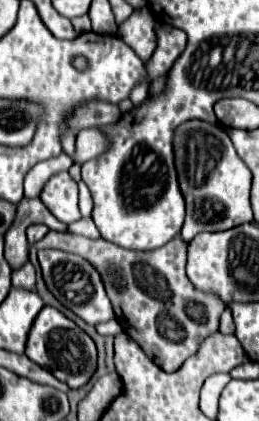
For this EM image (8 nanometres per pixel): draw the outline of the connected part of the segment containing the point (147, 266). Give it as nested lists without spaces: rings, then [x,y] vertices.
[[[49,231],[39,243],[35,243],[37,249],[61,249],[67,253],[75,253],[83,259],[87,259],[101,275],[101,281],[107,289],[107,297],[111,299],[113,311],[117,321],[121,323],[123,331],[143,347],[147,355],[151,355],[151,361],[163,369],[165,373],[177,371],[183,361],[197,351],[199,343],[217,331],[219,317],[225,309],[225,303],[215,293],[205,293],[191,285],[191,281],[185,275],[185,259],[187,259],[187,243],[181,237],[171,239],[167,245],[153,249],[153,251],[129,251],[129,249],[119,249],[119,245],[113,245],[105,239],[87,239],[81,235],[73,233],[61,233],[61,231]]]

